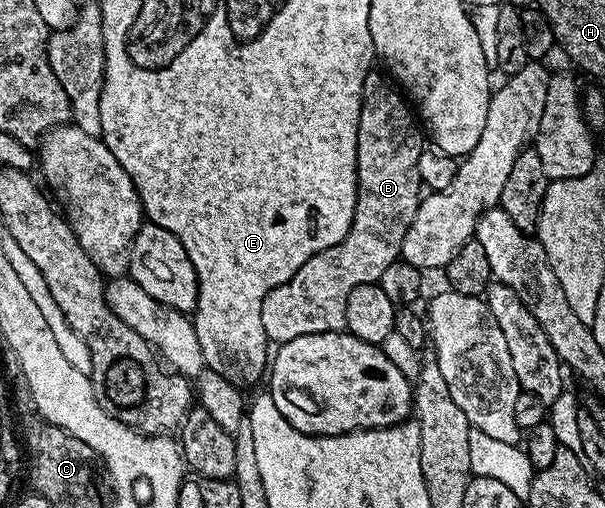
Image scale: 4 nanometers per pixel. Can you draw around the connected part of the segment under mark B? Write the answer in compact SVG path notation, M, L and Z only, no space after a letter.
M369 72L362 88L356 145L356 203L350 232L338 245L310 256L286 284L274 288L262 300L262 328L266 328L269 343L343 331L350 292L362 284L379 283L382 272L400 258L402 240L406 240L406 232L414 224L422 197L422 183L416 171L422 130L405 95L383 73L376 73Z

